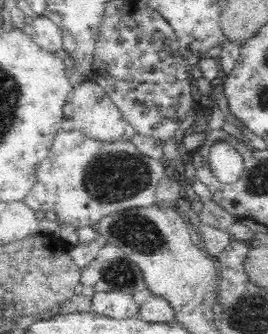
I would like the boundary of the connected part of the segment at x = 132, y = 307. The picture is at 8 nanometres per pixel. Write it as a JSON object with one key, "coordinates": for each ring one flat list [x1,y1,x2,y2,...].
{"coordinates":[[122,292,95,293,90,301,92,312,111,318,138,317,141,305,136,303,134,295]]}

